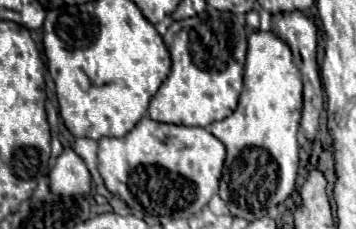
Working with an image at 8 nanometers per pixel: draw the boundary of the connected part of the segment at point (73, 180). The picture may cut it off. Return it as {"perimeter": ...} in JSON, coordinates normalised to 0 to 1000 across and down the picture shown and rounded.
{"perimeter":[[[180,646],[174,672],[157,690],[152,734],[140,742],[140,838],[152,847],[185,847],[185,856],[213,856],[213,847],[242,847],[253,838],[247,821],[247,734],[242,707],[202,655]]]}

